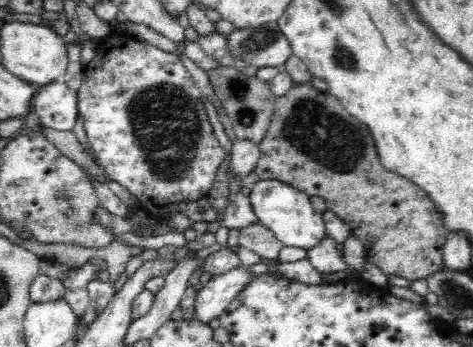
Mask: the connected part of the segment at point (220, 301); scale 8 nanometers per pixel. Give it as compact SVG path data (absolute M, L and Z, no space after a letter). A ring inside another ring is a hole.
M239 266L225 273L212 275L206 284L197 288L193 306L196 315L194 321L208 325L211 320L219 319L250 278L252 274Z

